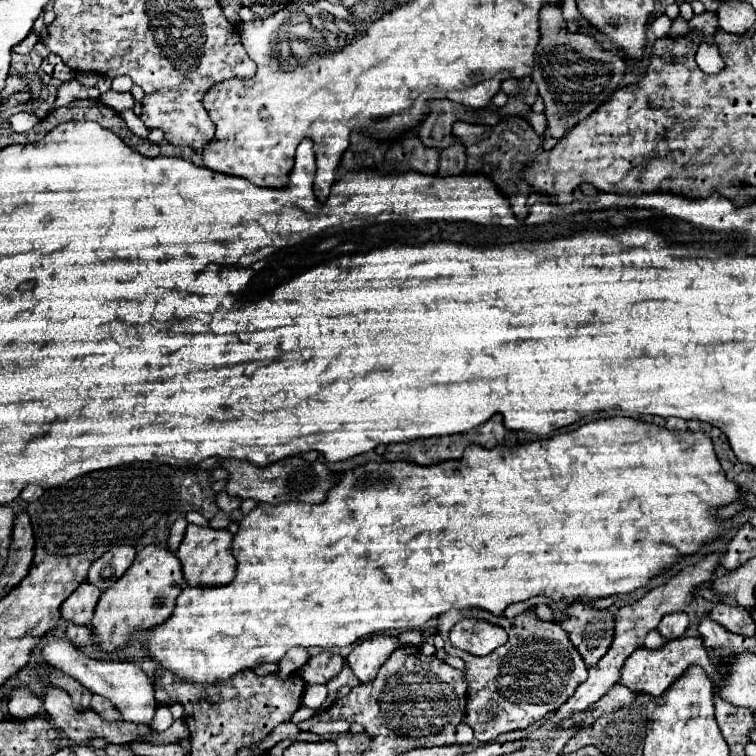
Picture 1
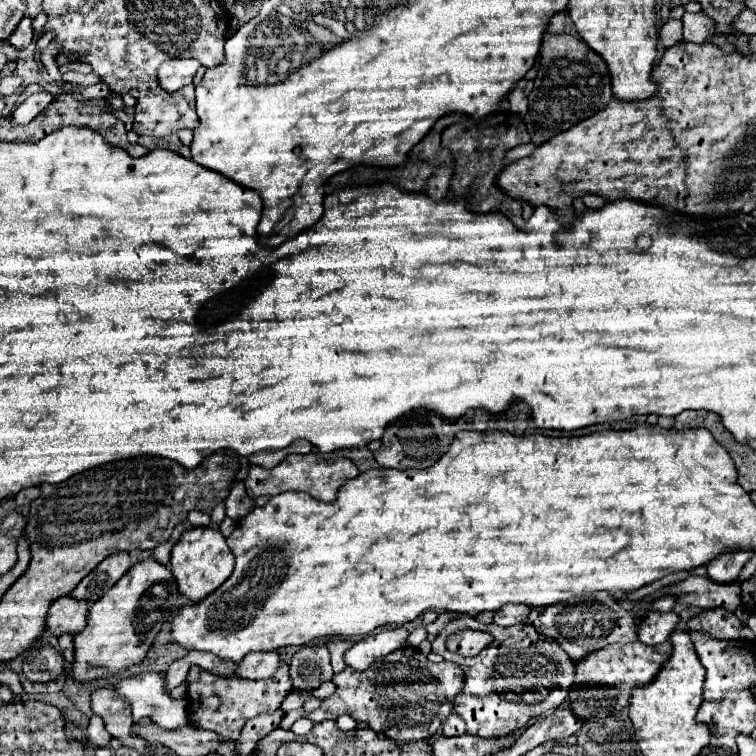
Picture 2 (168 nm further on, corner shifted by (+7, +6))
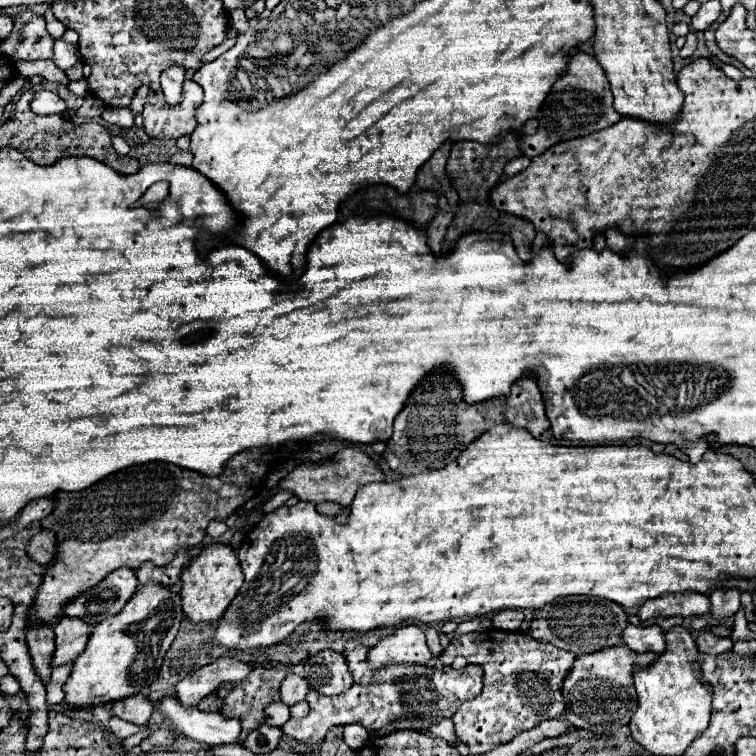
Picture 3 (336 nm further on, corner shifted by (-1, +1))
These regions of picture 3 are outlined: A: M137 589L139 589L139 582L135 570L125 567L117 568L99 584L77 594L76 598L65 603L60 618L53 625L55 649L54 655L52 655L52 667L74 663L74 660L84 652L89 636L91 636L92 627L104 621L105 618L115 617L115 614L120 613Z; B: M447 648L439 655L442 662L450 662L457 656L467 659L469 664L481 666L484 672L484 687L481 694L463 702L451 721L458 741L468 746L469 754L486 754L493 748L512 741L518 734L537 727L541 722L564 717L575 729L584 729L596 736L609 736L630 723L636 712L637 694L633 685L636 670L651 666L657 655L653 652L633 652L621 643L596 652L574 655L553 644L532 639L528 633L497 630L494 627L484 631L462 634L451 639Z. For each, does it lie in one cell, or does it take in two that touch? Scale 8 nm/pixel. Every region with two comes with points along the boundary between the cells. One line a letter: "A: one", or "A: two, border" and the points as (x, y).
A: two, border (61, 616), (79, 617), (91, 627)
B: two, border (577, 655), (560, 686), (564, 702), (563, 716)

